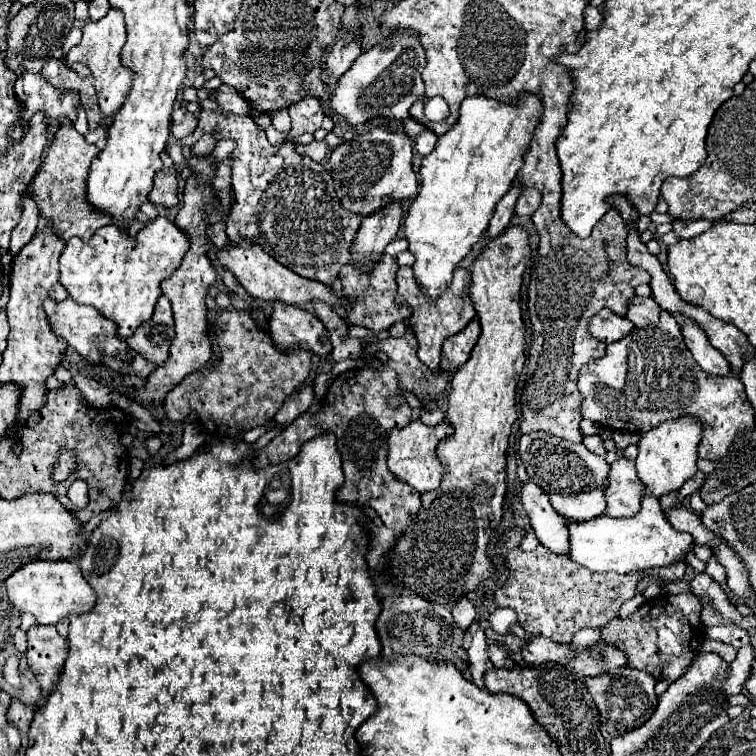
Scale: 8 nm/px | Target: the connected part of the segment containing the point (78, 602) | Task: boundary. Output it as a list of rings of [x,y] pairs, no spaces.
[[[32,560],[6,578],[6,590],[12,606],[34,614],[38,624],[58,624],[72,612],[86,612],[94,606],[96,594],[80,574],[74,560]]]

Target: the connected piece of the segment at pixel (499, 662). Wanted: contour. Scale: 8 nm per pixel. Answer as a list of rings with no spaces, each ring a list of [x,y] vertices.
[[[490,646],[488,648],[488,654],[490,654],[490,660],[494,662],[494,666],[504,666],[504,668],[510,668],[514,662],[508,658],[506,650],[504,648],[498,648],[498,646]]]

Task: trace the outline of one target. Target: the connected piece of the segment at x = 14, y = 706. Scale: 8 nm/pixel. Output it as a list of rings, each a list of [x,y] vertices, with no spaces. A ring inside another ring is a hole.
[[[12,700],[10,704],[10,710],[8,710],[8,716],[10,716],[10,722],[20,730],[20,736],[22,736],[22,746],[30,746],[28,742],[28,728],[30,728],[30,722],[32,722],[32,716],[34,716],[34,706],[26,706],[18,700]]]

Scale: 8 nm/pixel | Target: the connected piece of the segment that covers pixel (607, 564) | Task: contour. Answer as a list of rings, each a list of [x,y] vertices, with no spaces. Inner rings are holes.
[[[644,496],[640,502],[642,502],[640,512],[630,518],[614,518],[608,514],[600,514],[596,516],[596,520],[580,524],[564,518],[570,532],[570,550],[568,550],[570,560],[580,566],[586,566],[592,572],[618,572],[618,574],[668,566],[672,562],[684,560],[684,554],[694,544],[692,536],[676,532],[670,526],[656,496]]]

